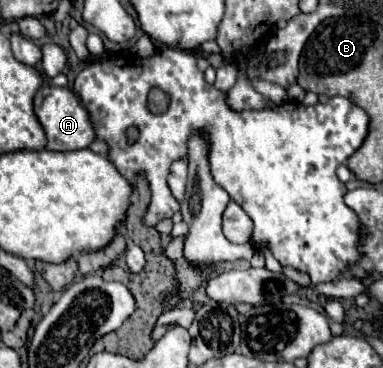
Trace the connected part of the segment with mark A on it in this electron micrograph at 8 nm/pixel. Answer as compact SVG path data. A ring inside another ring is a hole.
M43 86L35 96L35 114L47 134L47 150L81 150L95 140L95 128L91 124L89 112L69 88Z

